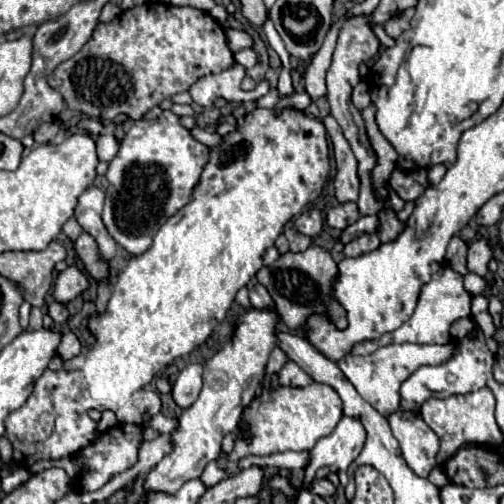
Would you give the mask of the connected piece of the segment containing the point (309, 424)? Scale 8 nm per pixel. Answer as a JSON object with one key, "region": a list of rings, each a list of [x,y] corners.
{"region":[[[313,382],[305,388],[277,388],[277,390],[265,390],[261,398],[255,398],[243,416],[251,430],[241,432],[241,436],[235,442],[235,450],[227,458],[219,458],[213,464],[207,464],[207,468],[201,474],[201,482],[211,488],[219,484],[225,476],[237,474],[237,460],[247,454],[267,456],[273,452],[285,452],[285,450],[311,450],[319,438],[329,436],[333,428],[343,418],[343,404],[337,392],[327,386]]]}

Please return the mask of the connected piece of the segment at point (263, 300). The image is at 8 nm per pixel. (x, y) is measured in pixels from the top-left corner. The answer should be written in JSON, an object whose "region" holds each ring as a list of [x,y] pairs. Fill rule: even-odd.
{"region":[[[255,284],[255,288],[249,292],[249,298],[251,298],[253,308],[257,308],[257,310],[265,310],[265,308],[273,306],[273,300],[271,300],[269,292],[261,284]]]}

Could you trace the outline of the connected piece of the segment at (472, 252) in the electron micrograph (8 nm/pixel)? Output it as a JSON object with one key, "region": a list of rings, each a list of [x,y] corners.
{"region":[[[477,240],[477,242],[469,244],[469,252],[467,252],[469,272],[485,276],[489,272],[489,268],[487,268],[489,260],[491,260],[491,248],[489,248],[487,240]]]}

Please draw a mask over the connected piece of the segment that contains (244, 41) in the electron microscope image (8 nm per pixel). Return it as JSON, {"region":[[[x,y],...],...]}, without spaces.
{"region":[[[225,28],[225,36],[227,36],[227,46],[231,48],[233,54],[253,46],[253,36],[241,28]]]}

